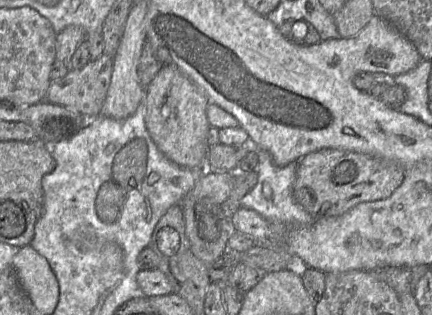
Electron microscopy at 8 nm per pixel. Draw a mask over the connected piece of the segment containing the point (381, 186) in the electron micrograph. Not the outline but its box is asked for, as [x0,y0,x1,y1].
[293,149,405,218]

